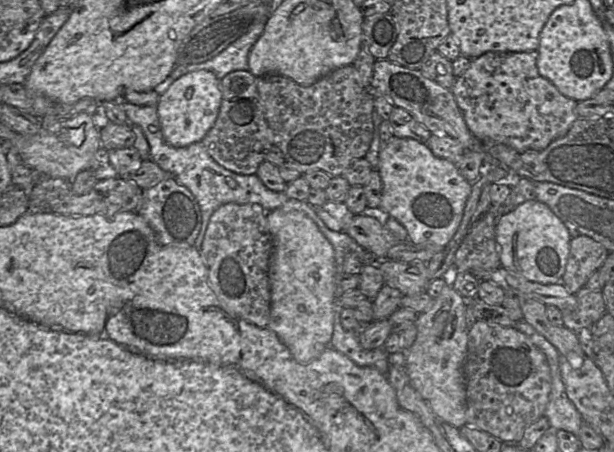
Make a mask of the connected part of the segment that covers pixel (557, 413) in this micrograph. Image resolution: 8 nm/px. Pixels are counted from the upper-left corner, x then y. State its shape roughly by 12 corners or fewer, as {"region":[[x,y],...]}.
{"region":[[526,321],[514,328],[546,356],[550,428],[578,436],[583,418],[567,395],[558,350]]}

